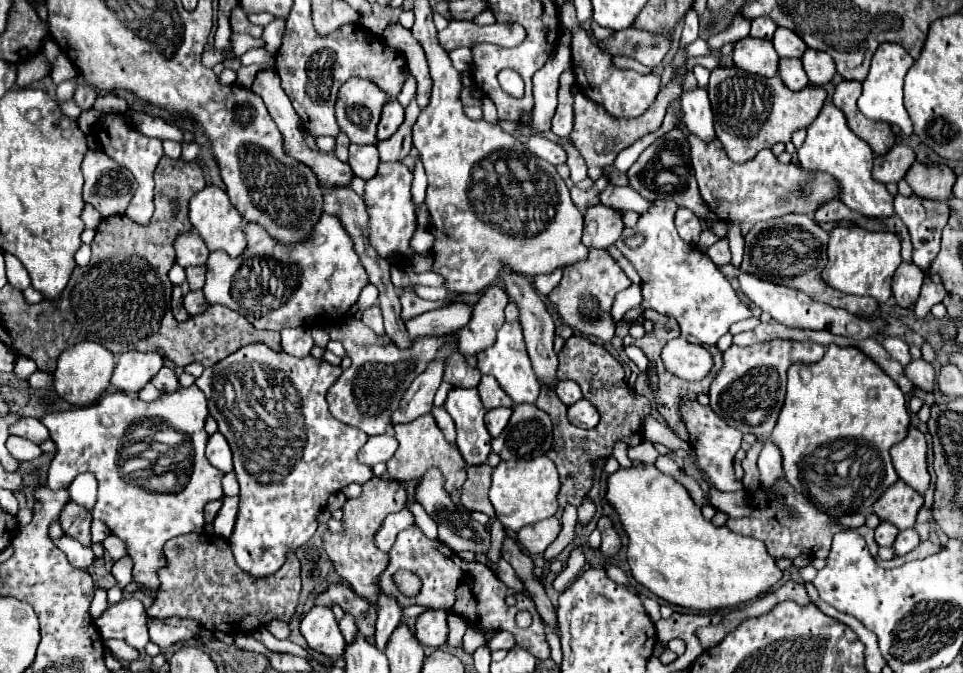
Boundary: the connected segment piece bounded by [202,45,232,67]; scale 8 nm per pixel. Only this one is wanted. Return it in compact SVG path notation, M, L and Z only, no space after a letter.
M230 45L226 51L224 51L224 49L208 49L208 51L202 53L202 63L204 63L206 67L214 67L216 63L222 63L228 53L232 53L232 45Z

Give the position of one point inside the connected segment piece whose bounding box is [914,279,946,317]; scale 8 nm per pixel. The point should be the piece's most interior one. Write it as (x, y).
(932, 293)

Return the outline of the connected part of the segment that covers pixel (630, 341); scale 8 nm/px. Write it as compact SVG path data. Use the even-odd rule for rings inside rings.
M627 335L626 347L630 345L639 346L648 359L654 359L655 365L648 367L648 373L650 373L652 369L658 371L658 403L656 403L658 413L664 417L664 421L668 423L668 427L670 427L680 439L688 441L688 429L686 429L686 425L684 425L684 419L682 419L682 413L680 413L680 401L682 401L682 399L696 399L700 393L708 393L710 383L712 383L719 370L722 369L722 352L714 345L704 345L714 359L714 367L712 367L706 379L702 379L700 383L686 383L686 381L682 381L682 379L676 379L676 377L668 375L668 371L664 369L664 364L660 357L663 346L655 350L651 348L651 339L645 341L649 343L644 344L642 339L633 339L633 337Z

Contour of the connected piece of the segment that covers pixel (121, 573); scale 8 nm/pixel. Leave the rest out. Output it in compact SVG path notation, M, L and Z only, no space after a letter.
M122 557L122 559L114 561L114 565L112 565L112 575L116 577L118 585L126 587L126 585L132 581L132 579L130 579L130 567L132 567L130 557Z

